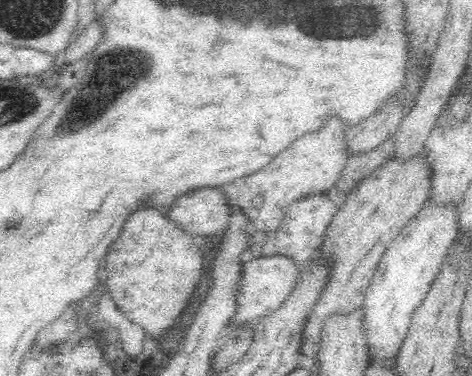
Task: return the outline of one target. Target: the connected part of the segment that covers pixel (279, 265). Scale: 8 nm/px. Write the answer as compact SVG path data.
M261 256L253 262L244 264L244 281L242 282L242 291L240 294L241 306L238 308L233 322L247 322L247 320L257 321L260 317L273 312L285 303L287 296L297 282L297 264L289 257L285 256Z

